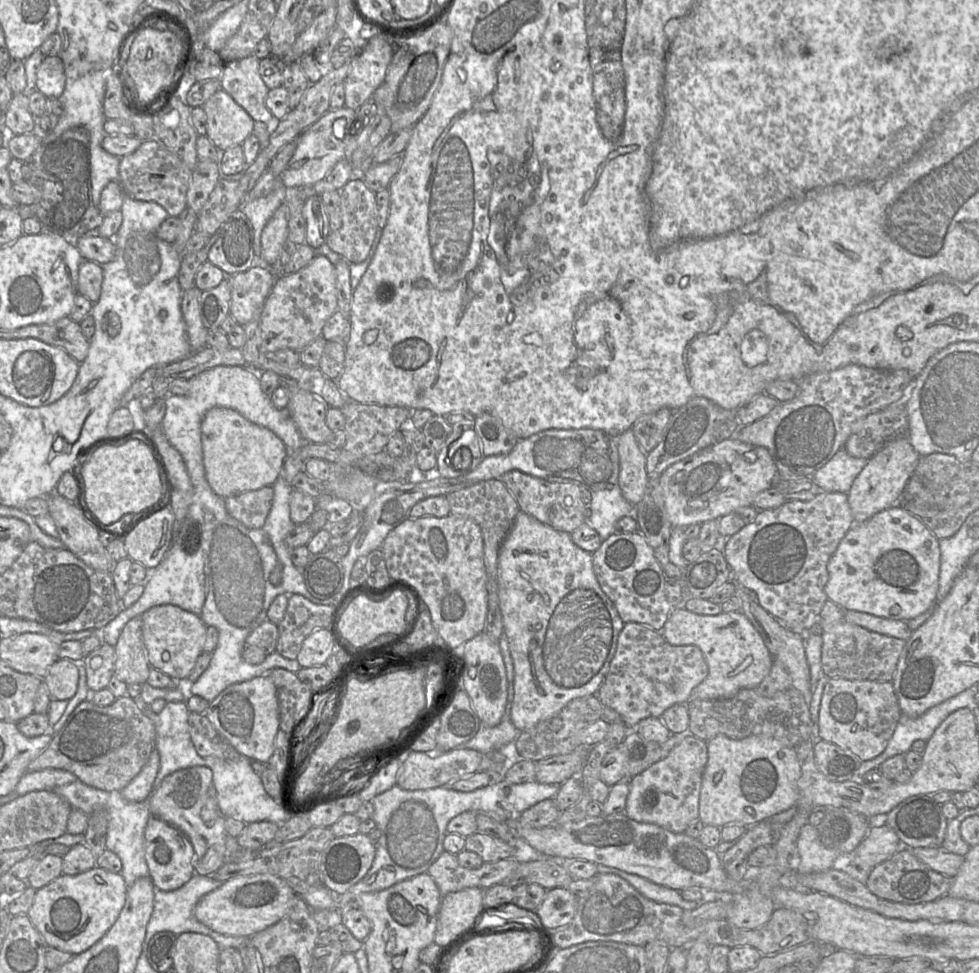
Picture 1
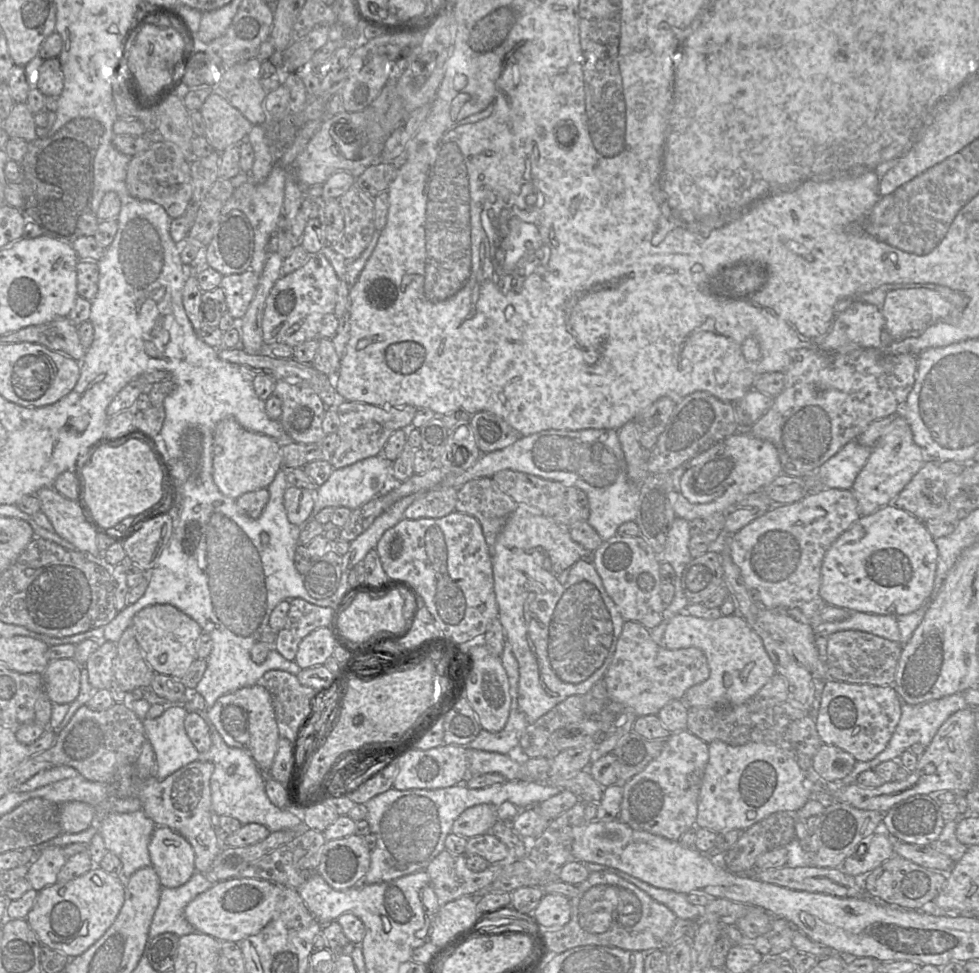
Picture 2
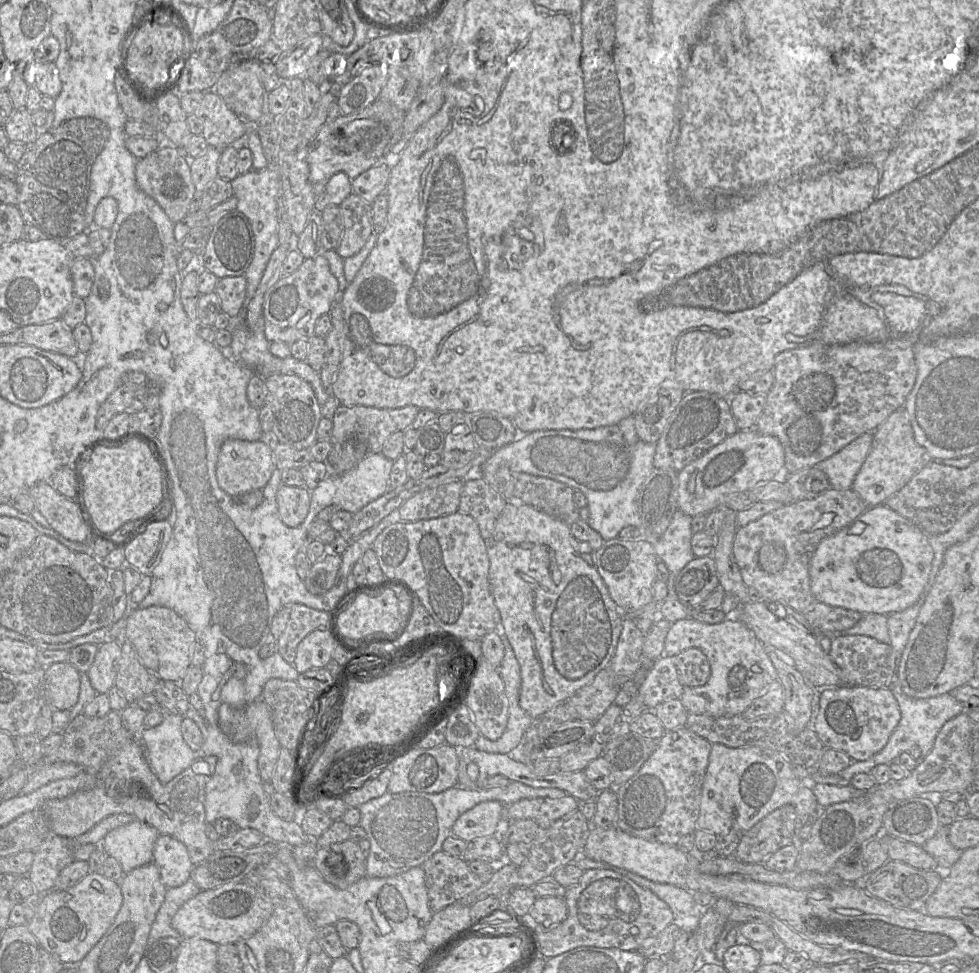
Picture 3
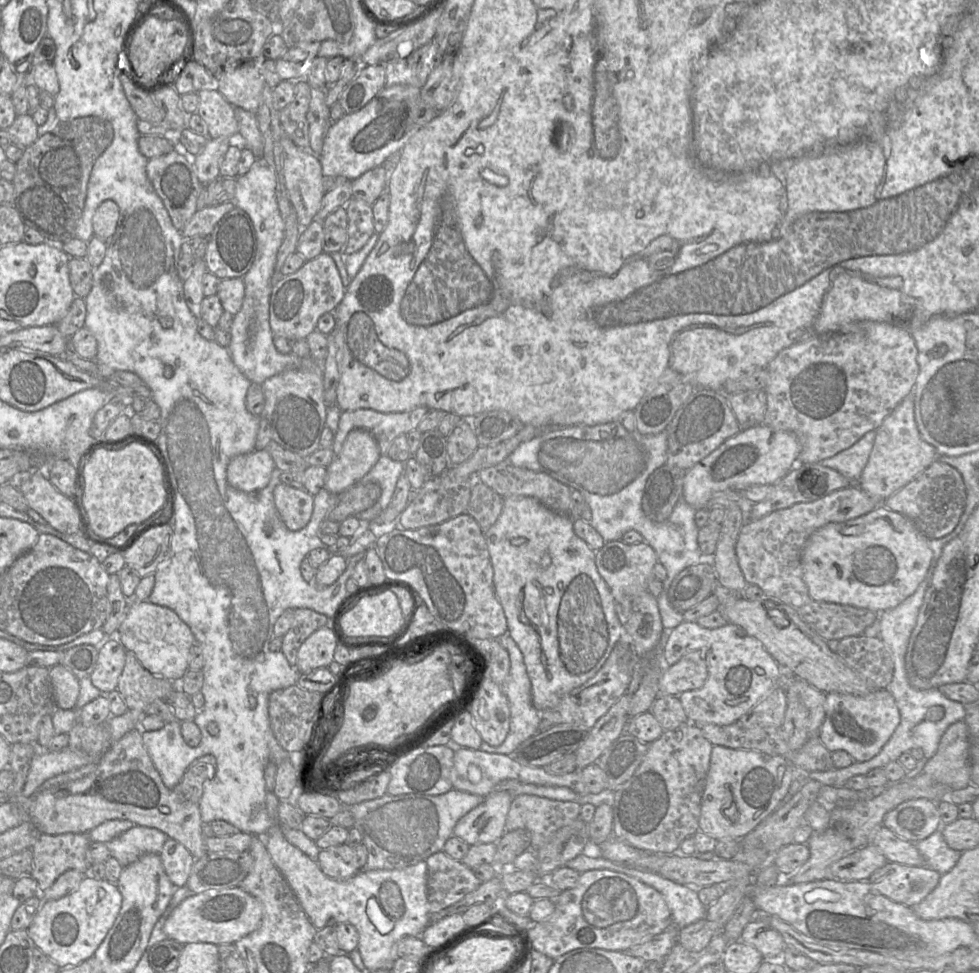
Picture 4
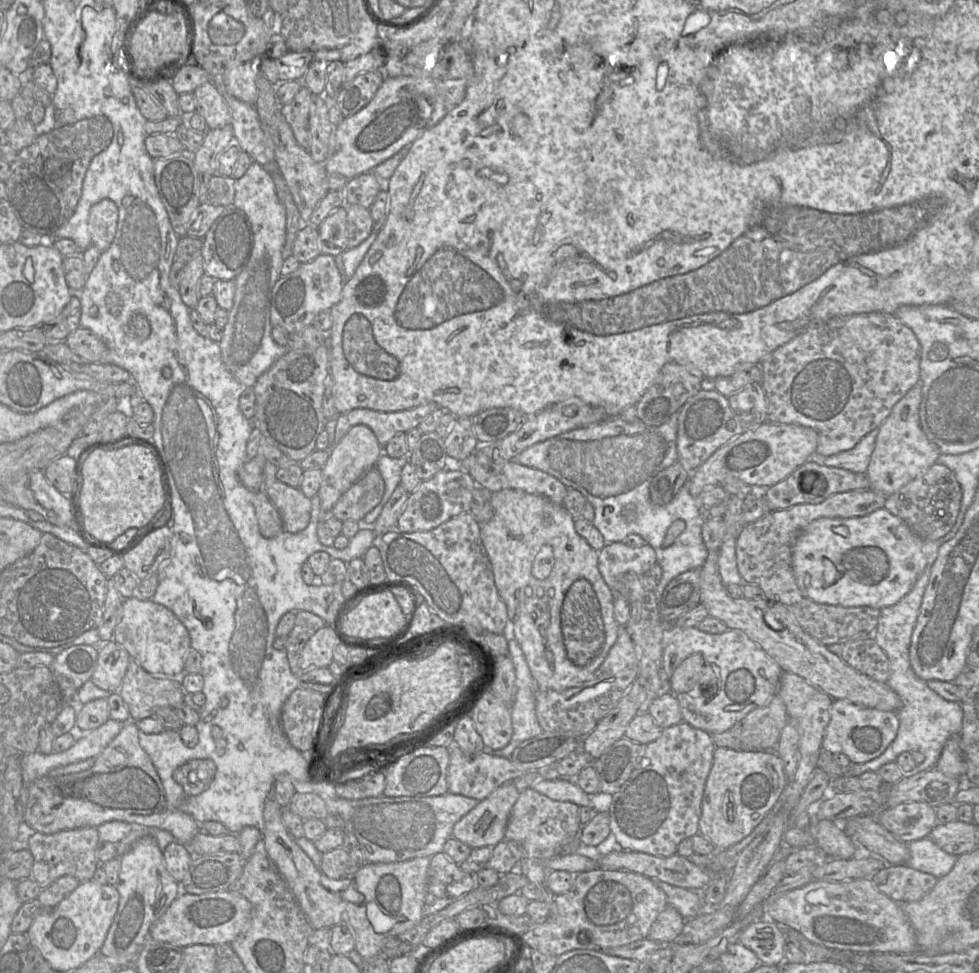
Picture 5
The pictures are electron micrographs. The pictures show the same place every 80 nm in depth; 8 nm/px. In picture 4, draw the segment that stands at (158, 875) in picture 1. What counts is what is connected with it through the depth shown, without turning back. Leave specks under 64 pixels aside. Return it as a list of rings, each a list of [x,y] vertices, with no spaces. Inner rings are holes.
[[[168,838],[159,856],[173,885],[176,888],[185,886],[195,861],[187,848],[178,841]]]

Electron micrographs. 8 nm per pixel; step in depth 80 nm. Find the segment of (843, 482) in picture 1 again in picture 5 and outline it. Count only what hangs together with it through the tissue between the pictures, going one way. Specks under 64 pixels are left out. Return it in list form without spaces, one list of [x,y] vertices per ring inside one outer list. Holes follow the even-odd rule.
[[[873,429],[864,435],[857,444],[846,451],[821,457],[811,458],[825,466],[838,467],[854,473],[866,473],[879,429]]]

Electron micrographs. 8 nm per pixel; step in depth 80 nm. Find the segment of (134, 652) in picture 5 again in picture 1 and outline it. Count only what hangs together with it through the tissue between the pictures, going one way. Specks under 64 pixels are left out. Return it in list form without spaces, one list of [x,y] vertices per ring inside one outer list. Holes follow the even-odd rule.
[[[171,604],[152,607],[140,617],[149,665],[172,678],[188,678],[203,652],[207,625],[196,614]]]

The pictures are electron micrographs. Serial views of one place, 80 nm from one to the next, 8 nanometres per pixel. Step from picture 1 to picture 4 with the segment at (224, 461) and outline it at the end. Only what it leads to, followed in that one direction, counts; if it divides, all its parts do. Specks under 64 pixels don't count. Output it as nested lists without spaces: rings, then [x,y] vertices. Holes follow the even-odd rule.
[[[265,449],[254,450],[234,457],[227,466],[227,482],[247,494],[257,494],[264,489],[275,469],[275,463]]]

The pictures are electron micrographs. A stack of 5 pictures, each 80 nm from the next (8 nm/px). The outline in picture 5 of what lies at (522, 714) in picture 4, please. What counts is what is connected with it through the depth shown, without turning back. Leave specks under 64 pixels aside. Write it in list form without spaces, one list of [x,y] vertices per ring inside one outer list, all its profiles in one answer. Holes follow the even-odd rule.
[[[516,639],[509,640],[508,649],[516,675],[516,695],[511,705],[513,734],[510,742],[504,748],[494,750],[484,746],[483,750],[487,754],[505,758],[510,758],[514,749],[523,741],[536,737],[543,732],[535,710],[536,681]]]

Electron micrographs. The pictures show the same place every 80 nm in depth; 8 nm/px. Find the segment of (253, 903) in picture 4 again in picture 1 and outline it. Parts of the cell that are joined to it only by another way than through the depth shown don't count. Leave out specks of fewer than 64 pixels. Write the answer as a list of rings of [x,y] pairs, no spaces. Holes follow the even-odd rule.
[[[272,874],[235,877],[203,896],[195,906],[194,915],[218,933],[251,937],[280,921],[288,913],[296,896],[285,880]]]

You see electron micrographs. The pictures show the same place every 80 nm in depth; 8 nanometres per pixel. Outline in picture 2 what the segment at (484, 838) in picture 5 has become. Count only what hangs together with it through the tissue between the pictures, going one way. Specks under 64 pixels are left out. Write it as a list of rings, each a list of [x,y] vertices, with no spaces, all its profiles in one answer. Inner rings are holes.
[[[479,804],[466,809],[454,821],[451,831],[464,838],[472,838],[490,832],[497,821],[494,806]]]

